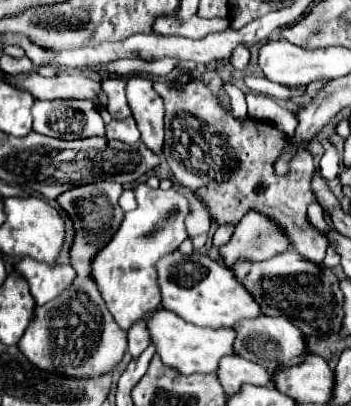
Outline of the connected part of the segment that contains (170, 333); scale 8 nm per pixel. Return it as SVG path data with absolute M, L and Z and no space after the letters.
M160 310L150 322L148 330L152 336L152 344L156 344L156 352L164 364L176 368L182 374L208 374L216 372L222 356L234 354L234 338L236 332L232 328L200 328L184 322L180 316L168 310Z

